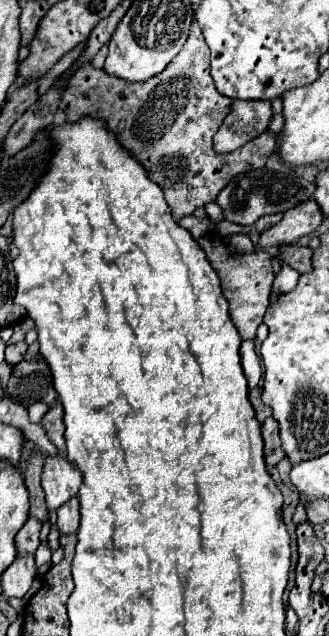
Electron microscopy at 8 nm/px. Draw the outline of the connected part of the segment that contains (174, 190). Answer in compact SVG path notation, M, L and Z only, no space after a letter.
M194 21L190 37L184 43L184 49L168 63L168 69L152 77L152 81L140 81L140 85L120 81L118 77L104 73L104 69L96 69L92 63L86 63L70 77L70 87L66 87L66 91L62 93L60 109L66 111L68 121L78 121L84 115L102 117L108 121L108 129L114 131L118 141L128 151L132 151L132 155L146 167L150 179L162 187L176 221L180 221L186 215L192 215L194 209L214 201L220 189L224 189L224 185L228 185L232 177L246 173L248 169L264 167L266 159L276 149L276 135L272 131L260 133L260 137L254 137L252 141L248 141L248 145L242 145L232 153L216 153L212 149L212 137L216 135L216 129L220 129L224 117L228 115L232 99L224 97L218 89L214 89L216 85L208 73L208 65L210 65L210 51L198 23Z

